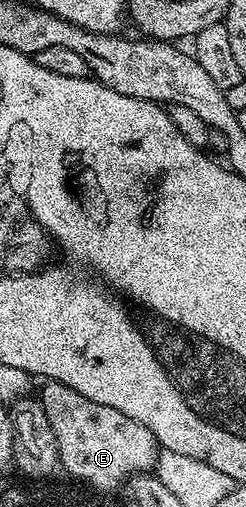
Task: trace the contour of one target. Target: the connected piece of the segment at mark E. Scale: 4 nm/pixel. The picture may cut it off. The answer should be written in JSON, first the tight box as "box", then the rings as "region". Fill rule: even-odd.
{"box":[38,381,161,488],"region":[[[44,381],[42,385],[38,400],[47,406],[47,415],[55,422],[55,434],[63,442],[63,463],[71,466],[72,472],[83,474],[91,482],[107,482],[119,488],[134,474],[154,471],[161,447],[145,424],[125,416],[125,412],[117,412],[117,408],[88,400],[81,392],[73,392],[73,388],[60,382]]]}

